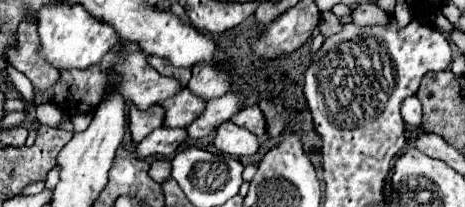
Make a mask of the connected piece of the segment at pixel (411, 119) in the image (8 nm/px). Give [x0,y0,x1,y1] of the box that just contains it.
[400,96,422,128]

